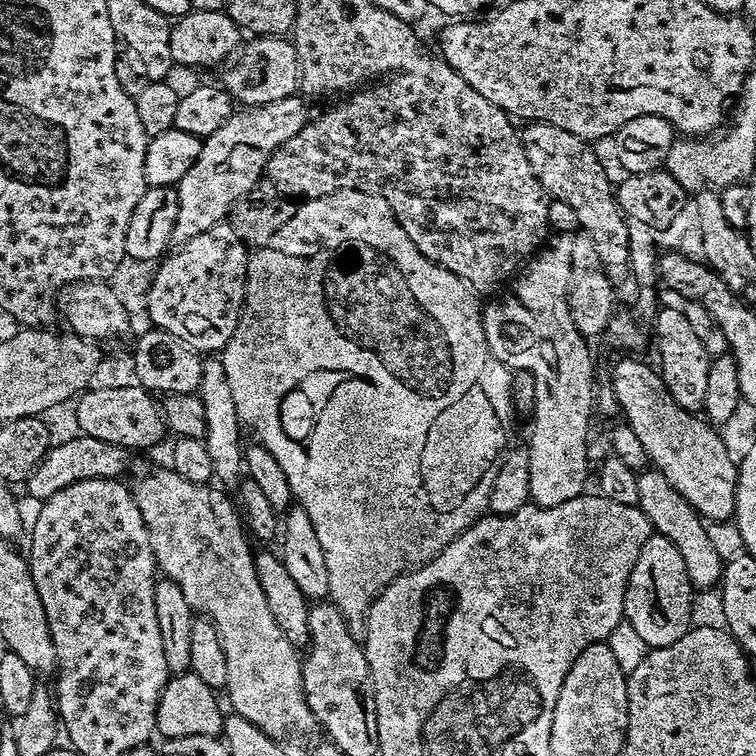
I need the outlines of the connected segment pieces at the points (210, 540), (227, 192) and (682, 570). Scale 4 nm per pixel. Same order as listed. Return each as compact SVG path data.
M168 466L146 473L134 484L136 505L142 510L142 518L148 527L157 569L167 579L173 580L182 594L186 594L186 602L193 613L211 620L218 630L218 638L226 654L226 693L232 703L231 711L246 718L246 722L254 722L254 726L272 740L284 742L287 736L300 736L318 728L316 715L304 697L302 656L288 641L286 634L278 630L278 622L274 622L274 614L270 614L270 606L266 606L262 582L258 582L254 548L248 545L250 536L242 523L241 513L237 505L232 505L219 490L216 486L190 482Z
M293 94L278 102L241 107L241 112L233 111L213 133L203 137L194 166L190 166L175 185L178 212L172 230L173 245L185 244L190 238L210 230L210 226L225 223L234 202L261 183L270 154L310 119L303 98L303 95Z
M648 536L642 550L638 550L634 570L630 570L624 591L624 620L634 626L649 649L670 646L670 642L678 642L678 638L693 627L692 595L694 589L686 574L686 562L682 562L682 554L678 554L678 546L665 536Z

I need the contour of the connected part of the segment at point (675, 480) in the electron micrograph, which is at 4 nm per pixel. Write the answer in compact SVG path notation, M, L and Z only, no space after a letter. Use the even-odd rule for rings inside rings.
M640 360L618 361L612 368L610 387L612 393L616 395L616 402L622 416L624 412L623 419L630 426L630 430L634 430L634 434L638 434L642 447L646 449L648 459L654 465L655 471L661 472L666 478L666 482L670 482L670 486L674 486L674 490L678 490L678 494L682 494L682 498L686 498L686 502L690 502L693 510L699 512L705 521L724 520L727 516L729 519L736 511L738 464L727 453L719 431L709 424L707 419L701 418L699 415L696 417L696 414L689 409L674 402L674 398L668 392L668 387L664 385L663 378L653 365L651 368L650 365L643 364Z

